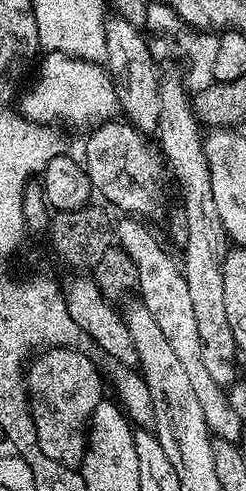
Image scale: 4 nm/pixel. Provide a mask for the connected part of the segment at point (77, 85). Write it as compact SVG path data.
M46 52L36 69L37 78L34 79L33 86L26 93L24 90L19 97L19 112L22 117L38 123L62 121L65 125L88 130L118 116L117 92L104 64L69 57L66 53Z

